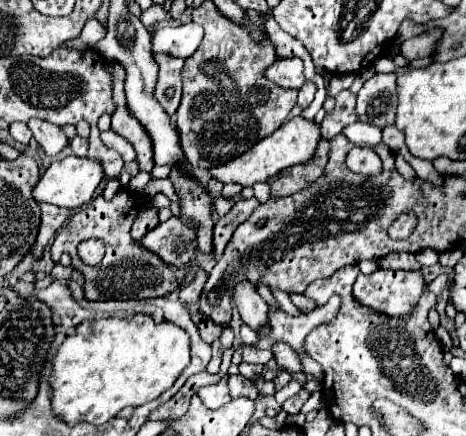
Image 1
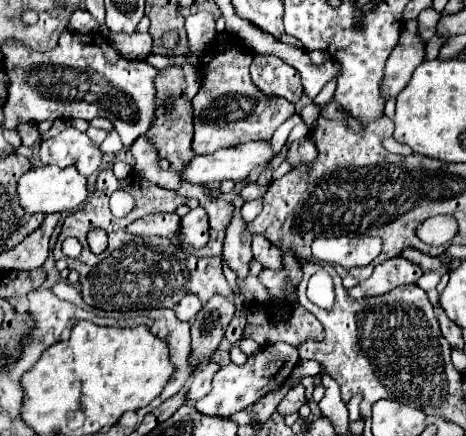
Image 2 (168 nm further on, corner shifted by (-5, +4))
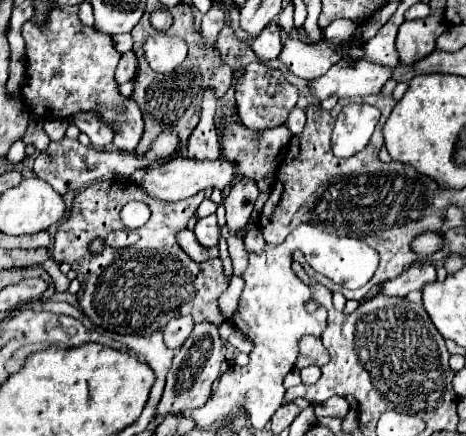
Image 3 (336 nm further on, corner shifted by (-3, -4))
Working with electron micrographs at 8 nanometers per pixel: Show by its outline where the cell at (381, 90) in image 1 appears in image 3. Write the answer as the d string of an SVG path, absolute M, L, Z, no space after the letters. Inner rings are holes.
M427 16L423 20L403 22L397 34L397 52L401 64L415 64L435 50L435 38L447 30L443 16Z

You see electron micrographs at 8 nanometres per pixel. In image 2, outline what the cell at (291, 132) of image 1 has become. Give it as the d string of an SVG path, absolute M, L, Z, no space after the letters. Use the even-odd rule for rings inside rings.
M247 142L207 156L193 156L179 176L189 184L209 184L221 180L233 180L239 184L257 164L269 162L271 156L273 150L269 142Z

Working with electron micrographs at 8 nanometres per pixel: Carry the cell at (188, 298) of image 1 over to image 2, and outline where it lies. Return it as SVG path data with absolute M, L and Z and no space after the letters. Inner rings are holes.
M189 294L189 296L183 296L183 300L179 300L179 304L175 306L175 314L179 316L179 320L191 320L201 310L201 306L203 306L201 300Z

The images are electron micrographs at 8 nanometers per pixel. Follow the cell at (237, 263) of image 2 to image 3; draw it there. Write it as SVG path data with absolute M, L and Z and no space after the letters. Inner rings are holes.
M243 178L239 182L235 182L229 190L229 194L225 196L225 210L227 210L227 228L229 234L233 236L241 236L241 232L245 230L251 210L253 210L253 202L257 200L259 190L255 180L251 178Z

